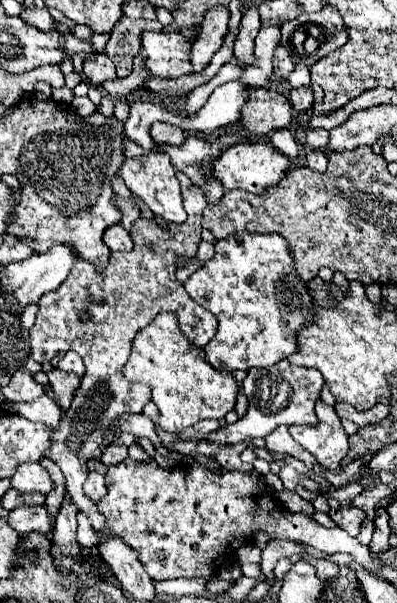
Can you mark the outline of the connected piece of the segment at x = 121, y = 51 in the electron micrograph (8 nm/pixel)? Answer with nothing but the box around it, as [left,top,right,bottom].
[105,17,163,77]

